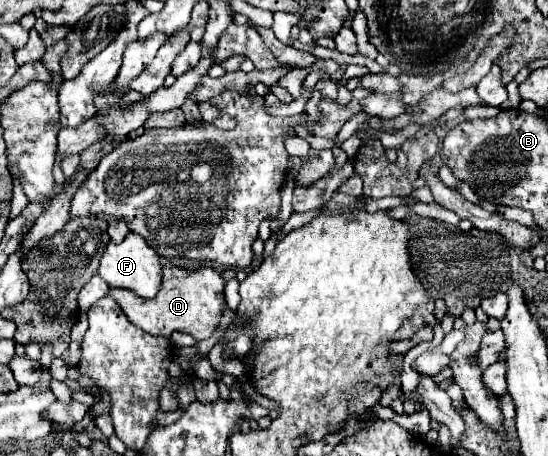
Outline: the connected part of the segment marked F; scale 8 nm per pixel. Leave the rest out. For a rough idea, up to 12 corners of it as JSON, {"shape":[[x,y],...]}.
{"shape":[[130,232],[110,242],[98,274],[110,288],[152,298],[162,264]]}

